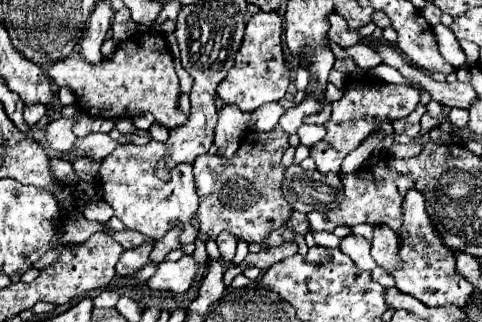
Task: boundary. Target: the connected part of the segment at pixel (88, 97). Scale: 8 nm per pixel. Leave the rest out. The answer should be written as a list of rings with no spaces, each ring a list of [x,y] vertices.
[[[150,31],[140,33],[120,43],[114,55],[98,65],[84,63],[84,57],[80,53],[72,53],[70,57],[54,63],[48,69],[48,75],[56,85],[68,85],[76,93],[76,103],[80,105],[80,109],[90,117],[132,119],[148,111],[156,117],[156,123],[168,129],[180,127],[188,119],[178,103],[180,83],[174,71],[172,53],[160,43],[166,43],[164,35],[156,35]]]

